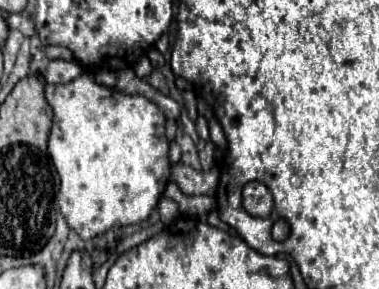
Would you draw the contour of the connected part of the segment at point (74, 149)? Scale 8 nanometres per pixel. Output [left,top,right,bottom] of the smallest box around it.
[44,72,168,240]

